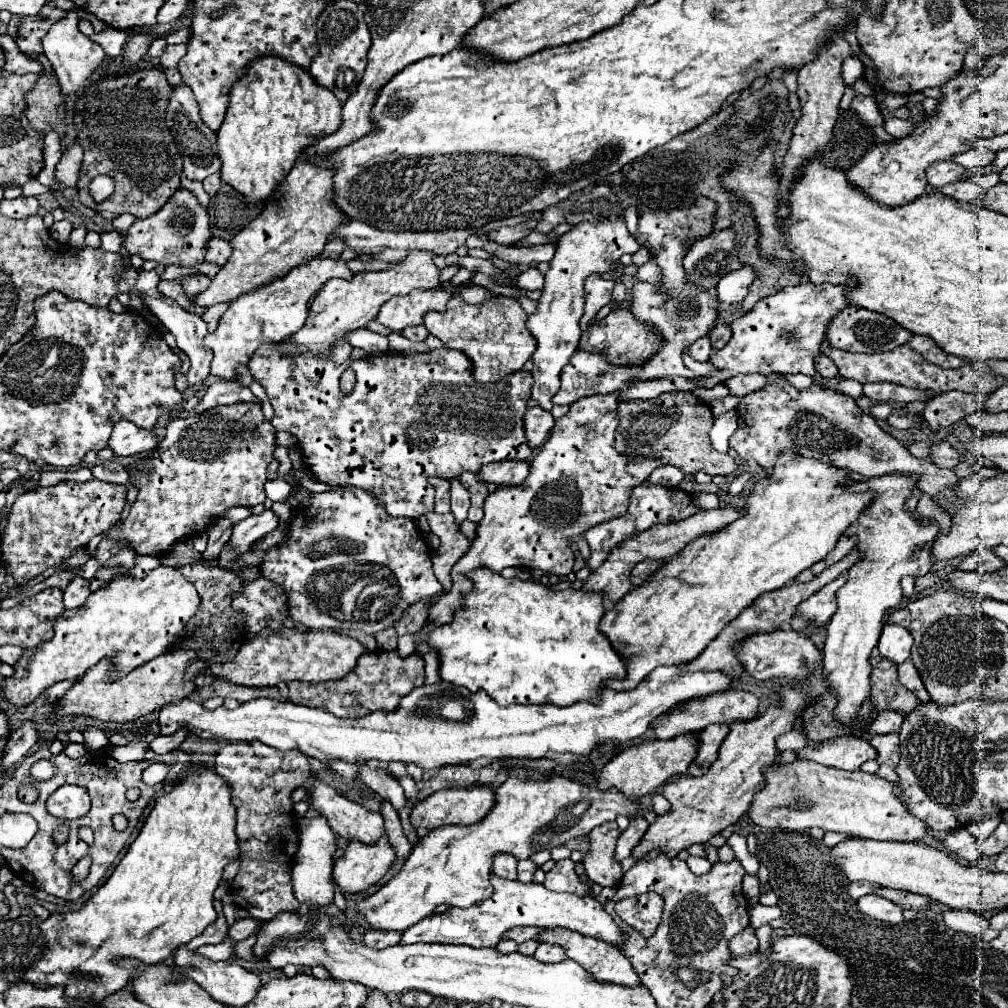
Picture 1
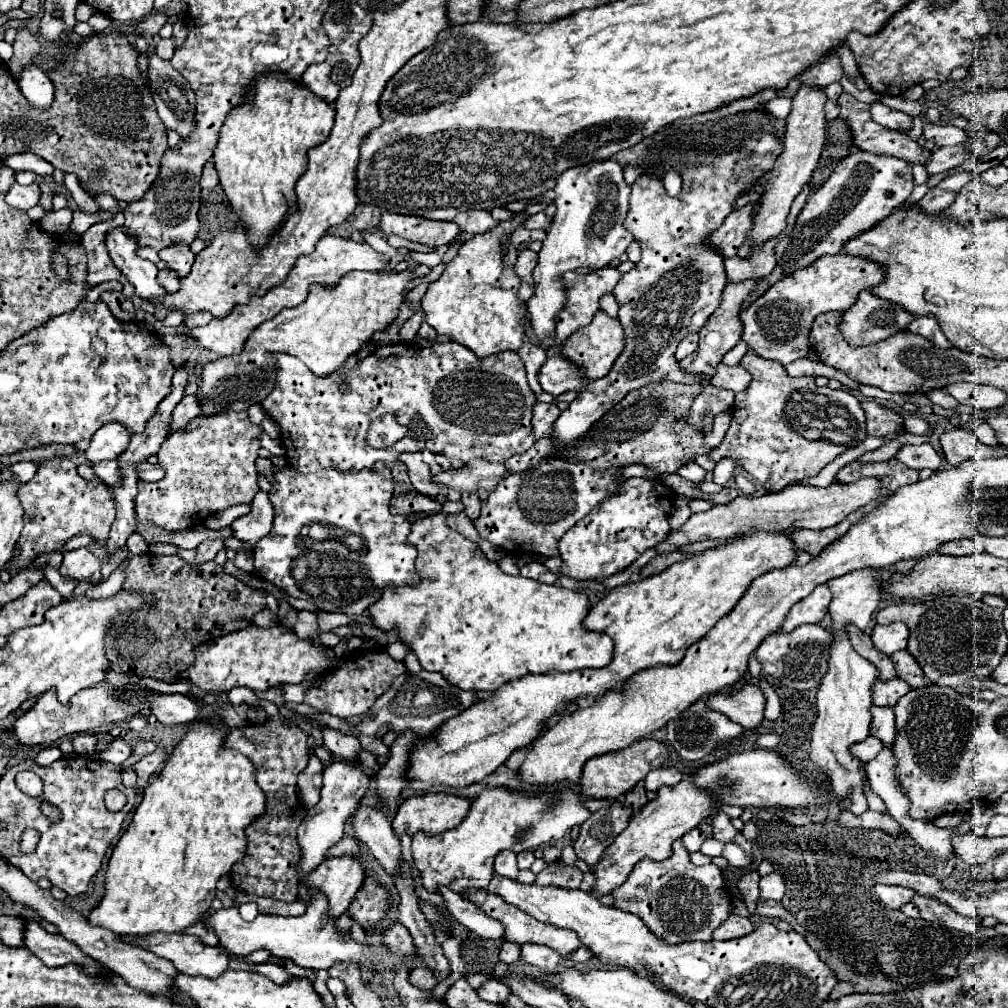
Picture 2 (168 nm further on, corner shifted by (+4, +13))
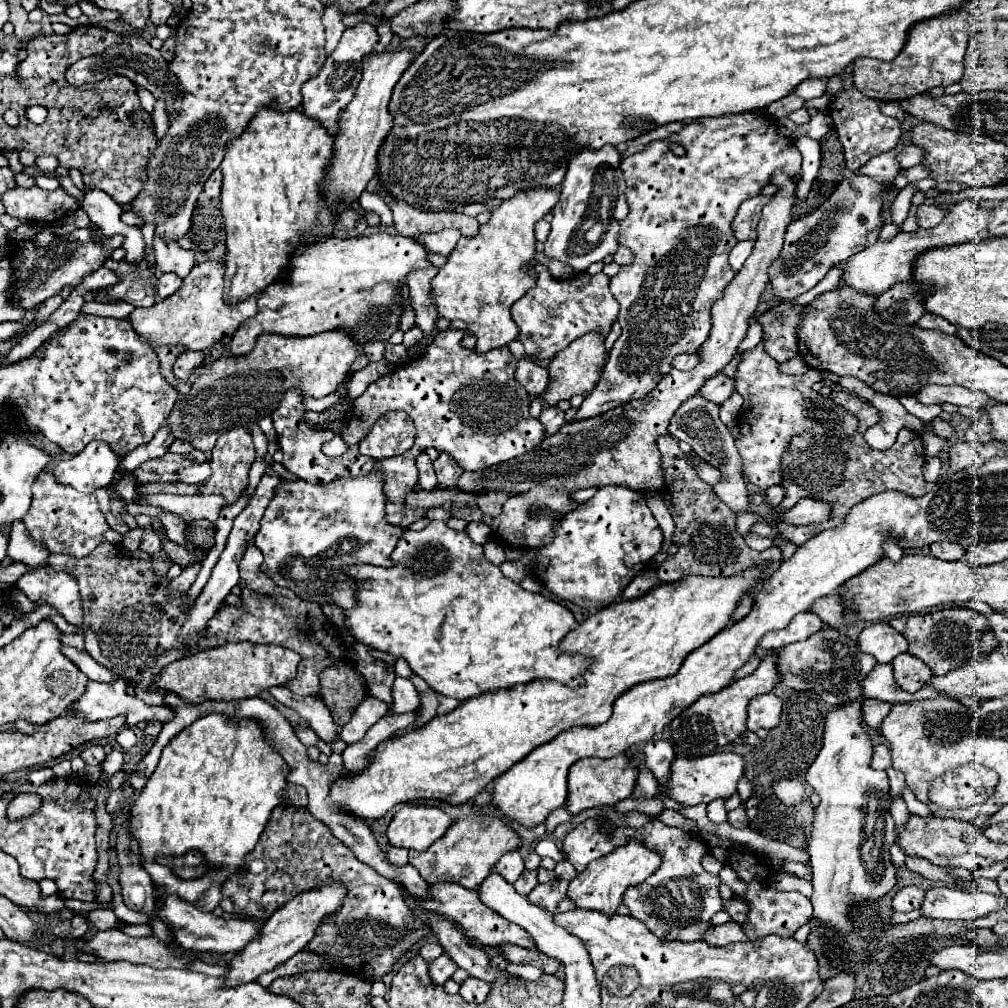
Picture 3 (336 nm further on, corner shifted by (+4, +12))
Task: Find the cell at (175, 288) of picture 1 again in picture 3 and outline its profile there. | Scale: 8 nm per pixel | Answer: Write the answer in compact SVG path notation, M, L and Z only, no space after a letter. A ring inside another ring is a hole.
M172 272L160 274L158 284L156 284L156 294L158 294L158 298L164 300L164 298L172 296L180 286L182 286L182 278L180 278L180 276L176 276L176 274L172 274Z

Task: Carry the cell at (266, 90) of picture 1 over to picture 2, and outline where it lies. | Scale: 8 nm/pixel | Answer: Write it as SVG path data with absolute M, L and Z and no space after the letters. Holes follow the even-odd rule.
M284 73L256 79L244 103L228 113L214 151L214 165L232 211L248 231L252 249L264 249L286 217L296 211L294 187L306 173L306 151L322 145L332 125L334 107L306 87L292 83Z

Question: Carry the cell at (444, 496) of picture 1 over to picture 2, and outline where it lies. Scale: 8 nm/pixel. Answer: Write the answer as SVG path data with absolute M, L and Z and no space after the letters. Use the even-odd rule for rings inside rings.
M402 453L400 455L400 461L408 467L408 475L410 475L410 483L414 485L414 489L418 493L424 493L424 495L438 495L442 489L438 485L434 485L430 481L432 473L430 473L430 467L422 461L422 455L420 453Z

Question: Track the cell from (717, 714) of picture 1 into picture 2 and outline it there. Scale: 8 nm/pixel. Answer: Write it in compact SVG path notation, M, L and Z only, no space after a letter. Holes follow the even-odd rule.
M744 685L740 691L728 695L716 695L708 701L710 709L724 713L734 723L742 725L746 731L756 729L764 721L766 697L756 685Z

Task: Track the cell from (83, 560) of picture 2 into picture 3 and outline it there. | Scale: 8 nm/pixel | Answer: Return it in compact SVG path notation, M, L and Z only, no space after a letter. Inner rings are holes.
M44 566L22 574L16 586L32 602L38 602L38 604L48 602L54 608L58 608L70 624L80 626L82 602L80 602L78 580L72 574L64 570L54 570L52 566Z

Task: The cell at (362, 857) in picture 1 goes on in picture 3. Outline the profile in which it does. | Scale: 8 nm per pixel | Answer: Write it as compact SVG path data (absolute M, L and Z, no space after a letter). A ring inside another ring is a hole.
M332 882L328 886L304 890L298 896L294 896L290 902L286 902L282 908L278 908L266 920L264 934L260 934L260 938L256 938L256 942L252 942L252 946L248 946L248 950L240 950L240 954L236 954L230 960L232 970L226 976L230 986L238 986L240 982L252 982L258 976L262 976L262 974L274 970L276 966L284 964L288 958L292 958L300 950L304 950L308 946L308 942L316 936L316 930L322 924L322 920L326 920L328 916L336 914L342 908L344 898L346 898L344 884Z

